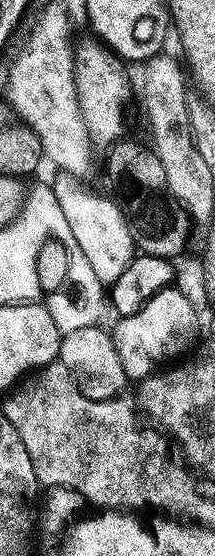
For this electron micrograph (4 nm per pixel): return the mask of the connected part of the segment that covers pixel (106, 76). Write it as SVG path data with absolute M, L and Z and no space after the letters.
M88 39L76 46L77 59L77 98L81 104L81 114L87 123L89 138L94 146L112 147L126 136L125 104L133 93L133 85L129 82L126 62L109 52L100 41Z

